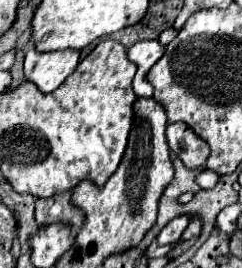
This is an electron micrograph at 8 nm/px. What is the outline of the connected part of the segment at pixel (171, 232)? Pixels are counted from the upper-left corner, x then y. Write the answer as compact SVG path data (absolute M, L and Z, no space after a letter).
M181 215L179 219L173 219L171 223L167 223L167 227L159 233L159 239L157 239L159 245L167 245L167 243L173 243L173 241L181 239L189 221L191 221L191 215Z

